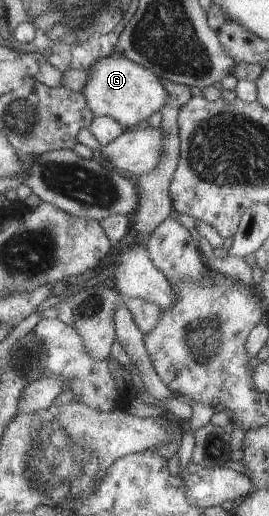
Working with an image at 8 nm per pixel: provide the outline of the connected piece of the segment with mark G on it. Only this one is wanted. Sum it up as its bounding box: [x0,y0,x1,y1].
[81,55,168,129]

